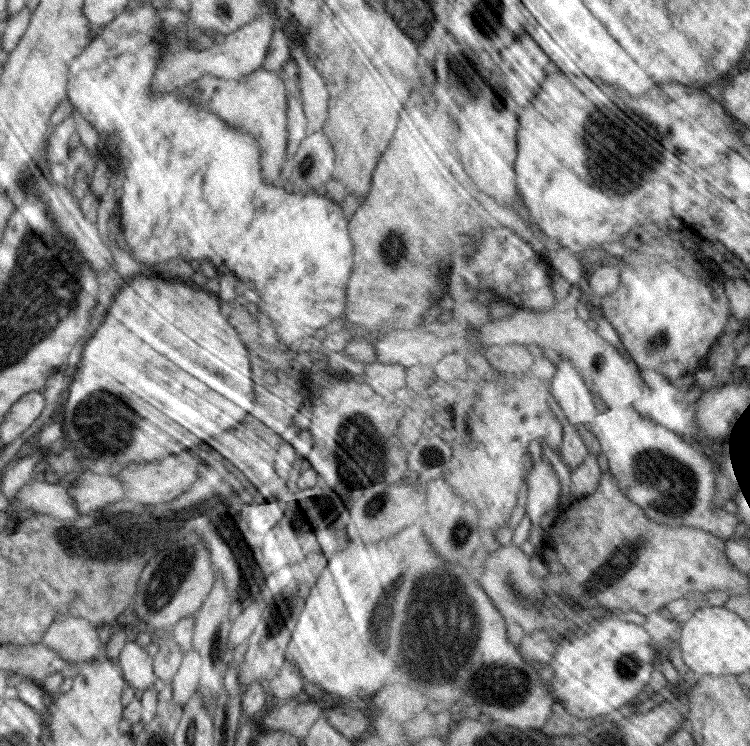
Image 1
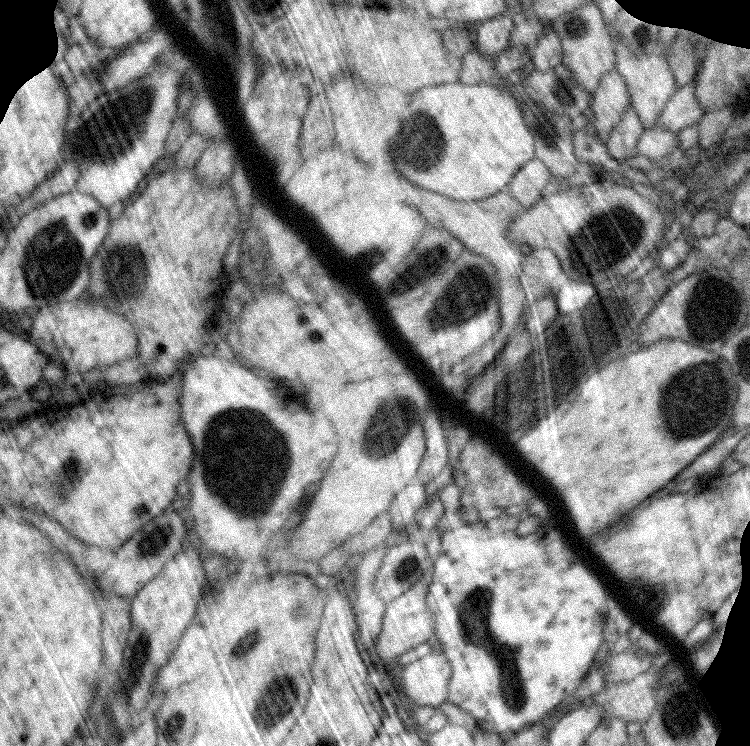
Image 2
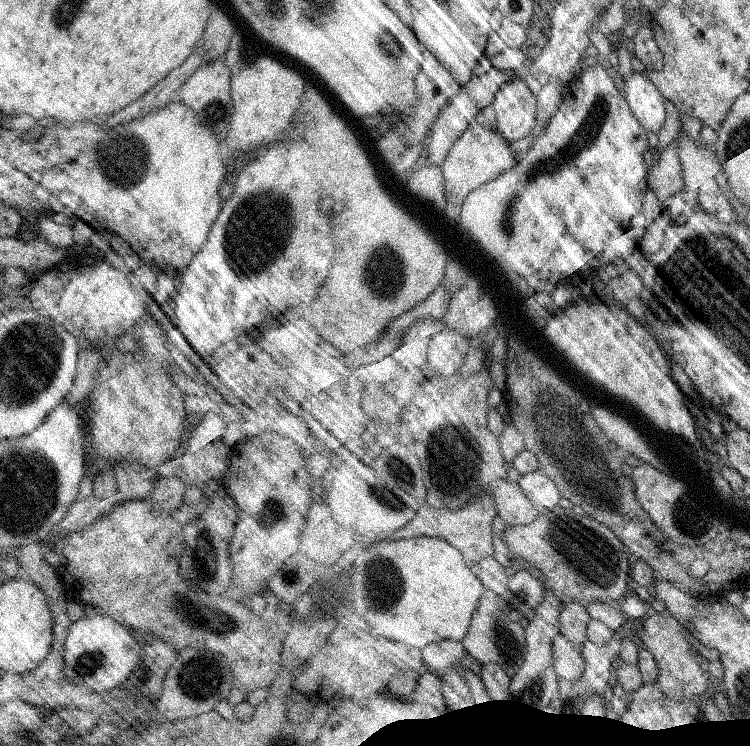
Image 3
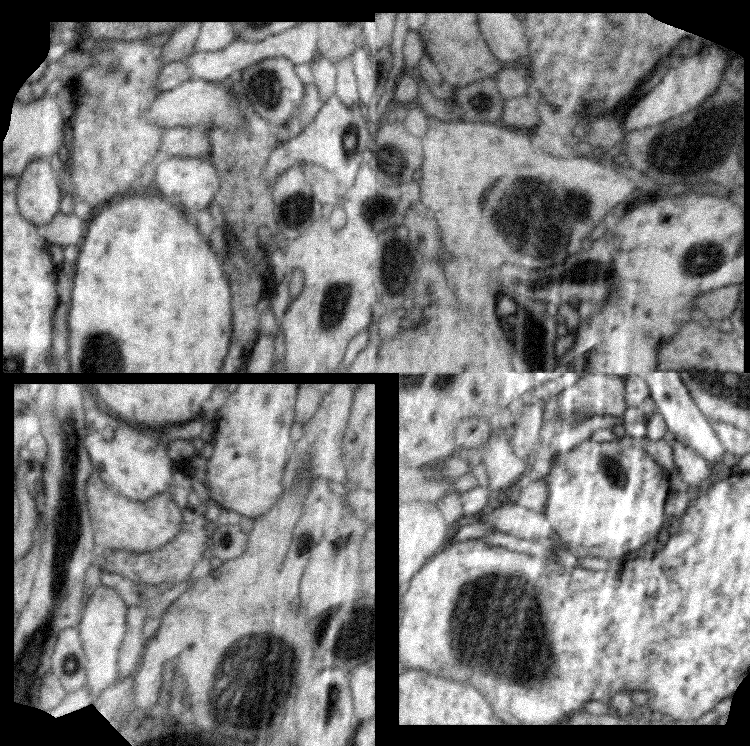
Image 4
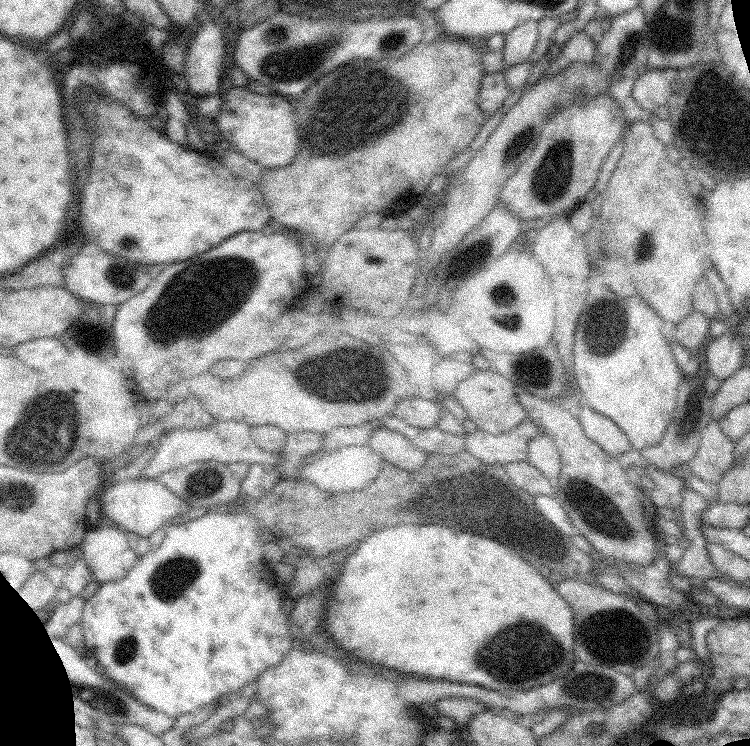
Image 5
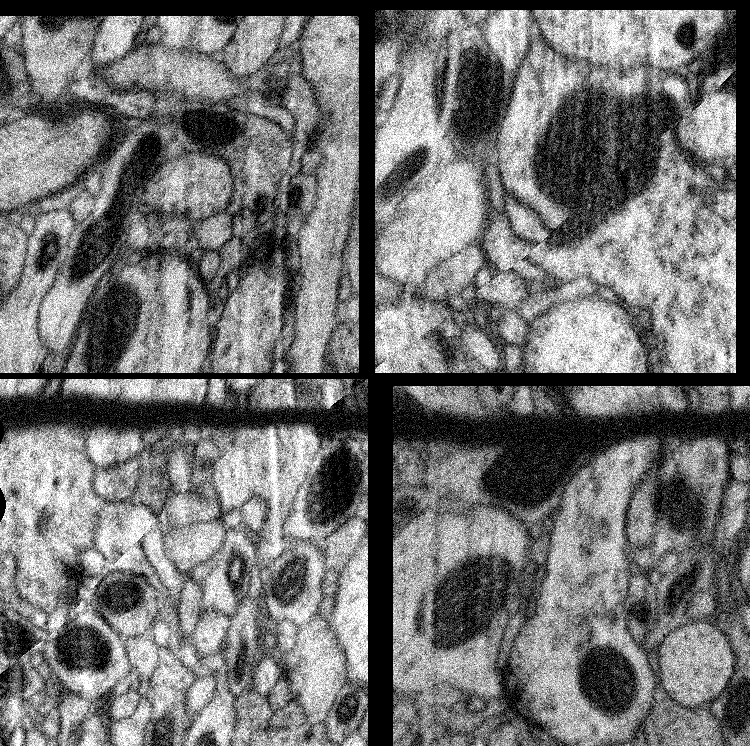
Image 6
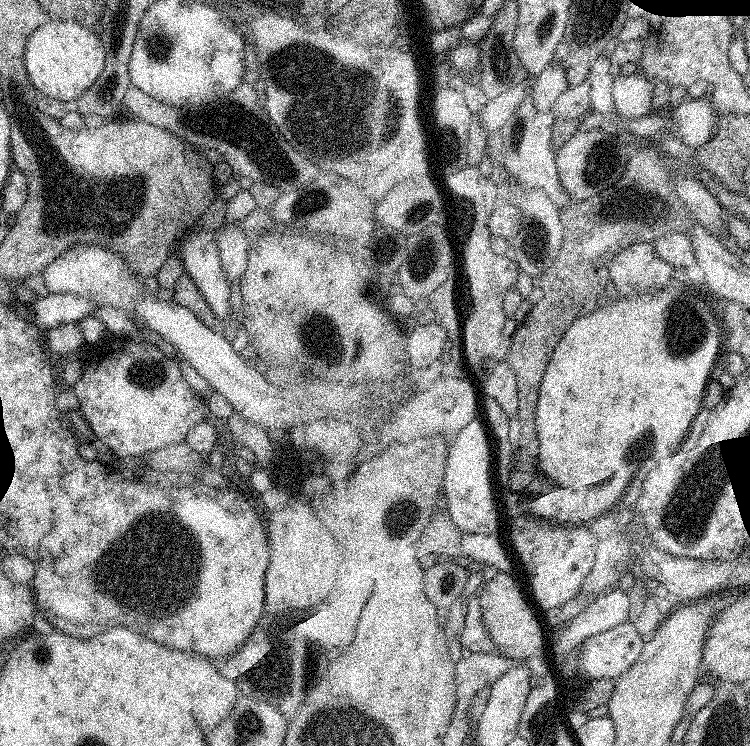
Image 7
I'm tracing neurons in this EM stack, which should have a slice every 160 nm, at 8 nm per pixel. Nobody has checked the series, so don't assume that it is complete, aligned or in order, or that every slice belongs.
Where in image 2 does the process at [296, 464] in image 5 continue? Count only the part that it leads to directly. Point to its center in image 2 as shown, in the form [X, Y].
[436, 460]

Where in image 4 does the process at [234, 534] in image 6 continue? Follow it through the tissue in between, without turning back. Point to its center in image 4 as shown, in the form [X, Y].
[335, 140]

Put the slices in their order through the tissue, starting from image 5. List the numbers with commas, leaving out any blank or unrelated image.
5, 2, 3, 1, 7, 4, 6

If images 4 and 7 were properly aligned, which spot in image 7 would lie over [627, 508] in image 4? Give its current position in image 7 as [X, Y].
[121, 396]

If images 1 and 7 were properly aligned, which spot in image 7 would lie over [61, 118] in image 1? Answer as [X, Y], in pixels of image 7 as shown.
[656, 627]

